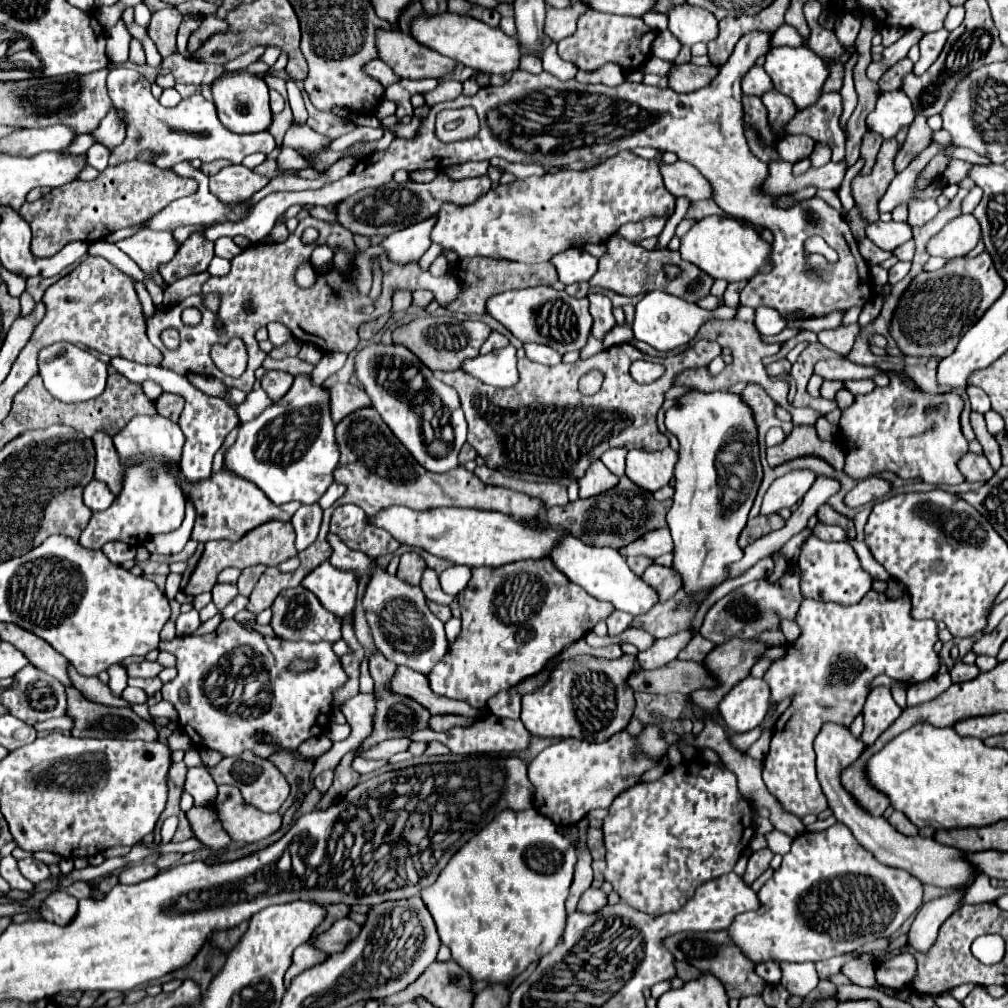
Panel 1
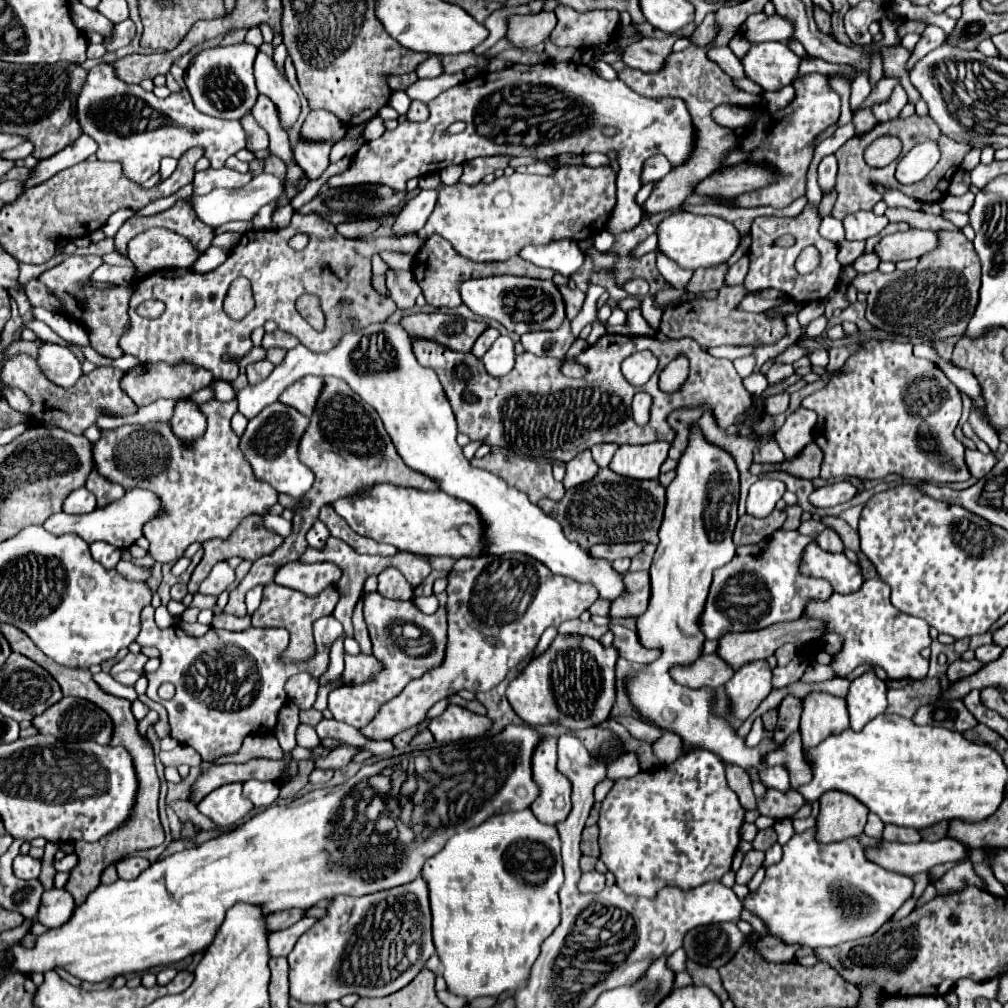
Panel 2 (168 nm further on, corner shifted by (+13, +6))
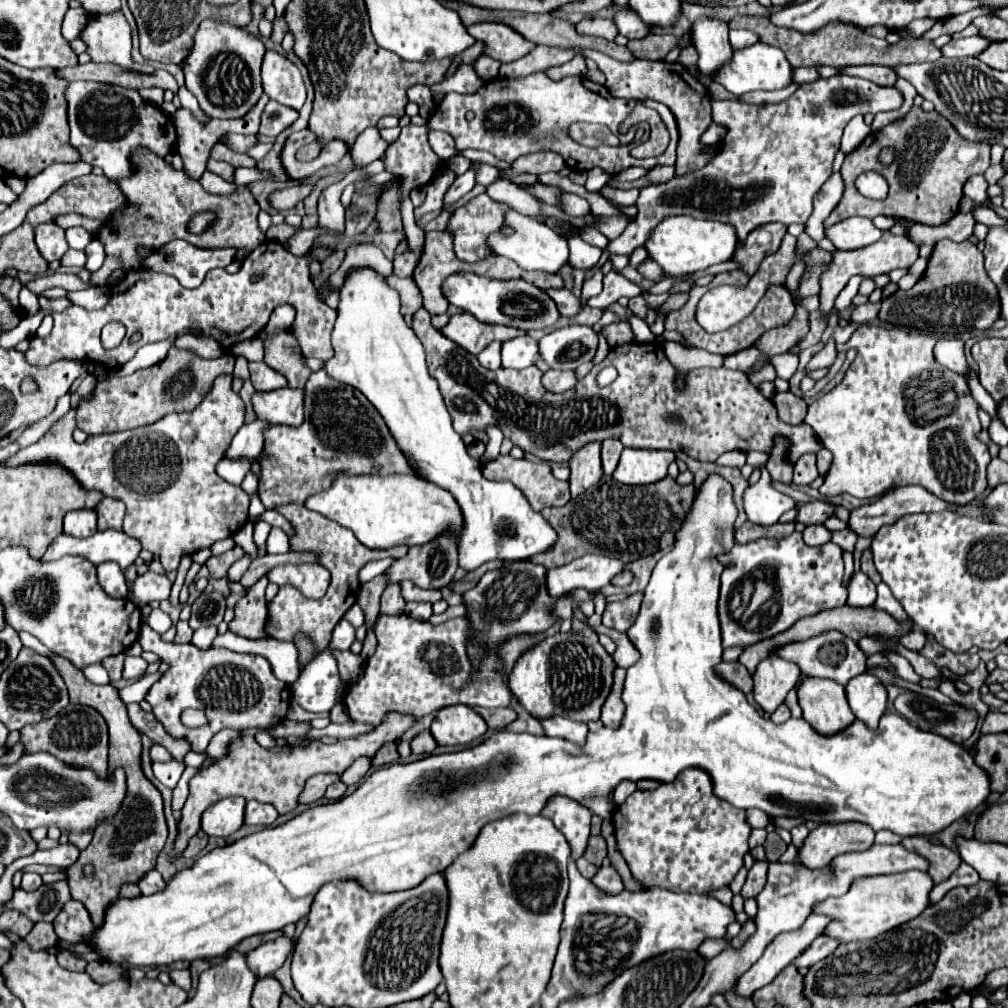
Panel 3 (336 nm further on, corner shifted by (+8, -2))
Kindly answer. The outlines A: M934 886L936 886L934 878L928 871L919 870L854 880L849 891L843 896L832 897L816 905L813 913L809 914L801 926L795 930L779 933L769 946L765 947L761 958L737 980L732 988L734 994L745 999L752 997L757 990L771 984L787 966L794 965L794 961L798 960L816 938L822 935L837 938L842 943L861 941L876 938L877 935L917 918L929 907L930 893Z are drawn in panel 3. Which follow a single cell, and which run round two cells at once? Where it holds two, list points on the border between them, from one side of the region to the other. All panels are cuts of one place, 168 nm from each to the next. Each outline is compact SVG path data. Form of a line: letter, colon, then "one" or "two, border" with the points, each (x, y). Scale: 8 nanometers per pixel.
A: two, border (813, 913), (825, 913), (831, 919), (823, 932), (824, 934)

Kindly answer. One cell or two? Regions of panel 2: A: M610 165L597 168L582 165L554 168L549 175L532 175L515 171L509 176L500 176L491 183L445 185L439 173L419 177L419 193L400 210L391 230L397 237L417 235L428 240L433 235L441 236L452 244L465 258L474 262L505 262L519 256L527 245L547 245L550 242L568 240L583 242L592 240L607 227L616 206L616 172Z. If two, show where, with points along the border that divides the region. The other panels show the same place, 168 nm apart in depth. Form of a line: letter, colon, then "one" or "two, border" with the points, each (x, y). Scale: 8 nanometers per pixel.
A: two, border (419, 190), (433, 189), (436, 198), (432, 211), (417, 234)

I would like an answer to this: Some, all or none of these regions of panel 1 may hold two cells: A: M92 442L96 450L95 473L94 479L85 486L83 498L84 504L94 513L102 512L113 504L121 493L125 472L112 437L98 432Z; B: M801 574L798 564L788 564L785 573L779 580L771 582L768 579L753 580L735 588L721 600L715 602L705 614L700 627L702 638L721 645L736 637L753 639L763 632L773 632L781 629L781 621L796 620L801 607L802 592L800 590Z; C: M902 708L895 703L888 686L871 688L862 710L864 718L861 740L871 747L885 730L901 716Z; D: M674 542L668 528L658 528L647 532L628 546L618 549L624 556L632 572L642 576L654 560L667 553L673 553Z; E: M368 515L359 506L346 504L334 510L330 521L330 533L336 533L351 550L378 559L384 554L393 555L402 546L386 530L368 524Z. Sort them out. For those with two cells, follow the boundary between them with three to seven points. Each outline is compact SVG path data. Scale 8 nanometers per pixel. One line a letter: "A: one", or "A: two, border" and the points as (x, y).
A: two, border (94, 479), (99, 479), (116, 496)
B: one
C: one
D: two, border (626, 559), (629, 556), (645, 555), (653, 561)
E: one

